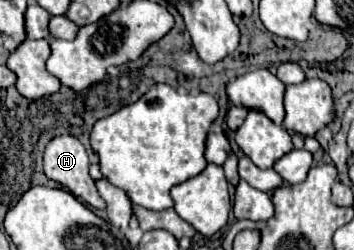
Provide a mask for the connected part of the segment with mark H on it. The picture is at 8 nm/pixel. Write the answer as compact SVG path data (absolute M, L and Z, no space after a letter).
M65 134L47 142L43 152L43 170L47 178L65 186L91 208L105 210L105 202L89 176L87 150L75 136Z

